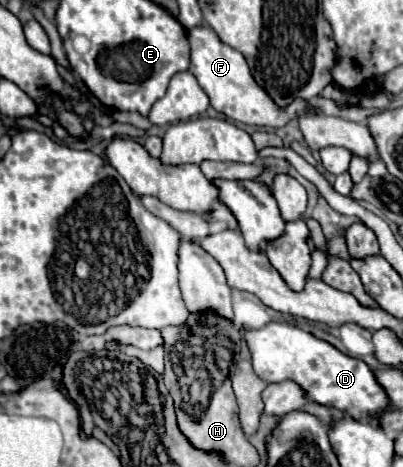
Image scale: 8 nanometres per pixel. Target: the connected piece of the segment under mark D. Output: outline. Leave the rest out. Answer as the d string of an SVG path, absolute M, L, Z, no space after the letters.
M277 321L267 323L261 329L243 327L241 331L251 353L253 371L263 381L271 383L293 379L309 393L311 401L321 405L333 405L345 415L359 421L367 421L371 415L377 415L383 407L387 407L387 395L377 383L371 367L367 367L361 359L343 355L327 341L321 341L295 325L285 325Z

